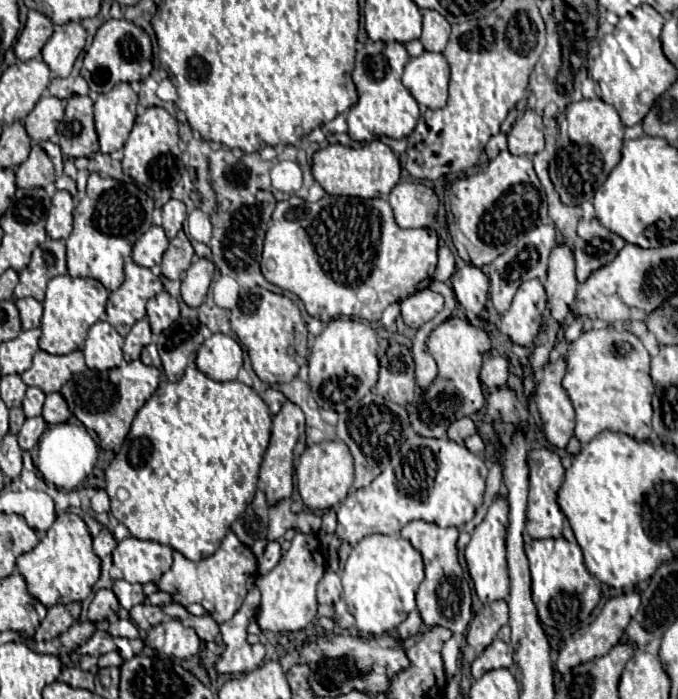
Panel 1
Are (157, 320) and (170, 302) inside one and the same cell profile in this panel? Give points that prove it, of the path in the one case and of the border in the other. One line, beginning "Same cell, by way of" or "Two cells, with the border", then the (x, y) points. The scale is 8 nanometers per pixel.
Same cell, by way of (151, 312)

